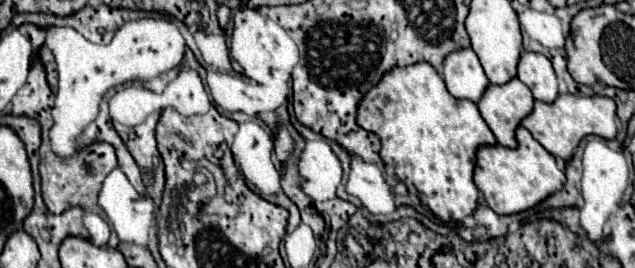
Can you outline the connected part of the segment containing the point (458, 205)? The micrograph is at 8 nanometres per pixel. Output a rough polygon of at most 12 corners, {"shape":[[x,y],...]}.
{"shape":[[428,62],[358,104],[380,158],[444,222],[478,206],[472,100]]}

